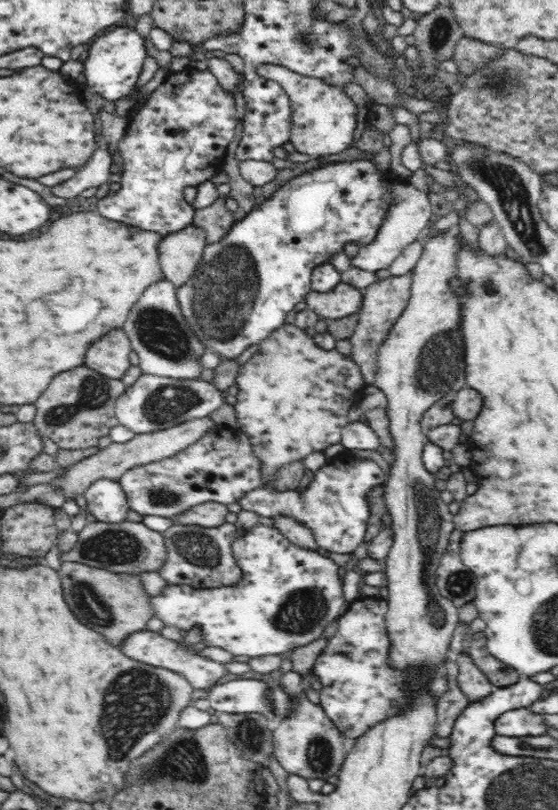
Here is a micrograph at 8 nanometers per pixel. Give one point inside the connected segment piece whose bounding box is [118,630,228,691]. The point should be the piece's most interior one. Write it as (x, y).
(147, 647)

